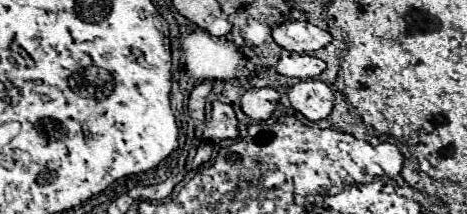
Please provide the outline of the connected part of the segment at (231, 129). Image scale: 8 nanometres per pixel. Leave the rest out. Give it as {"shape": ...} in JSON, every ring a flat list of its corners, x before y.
{"shape":[[222,101,212,103,212,119,204,129,204,143,220,143,238,137,238,121,230,105]]}

